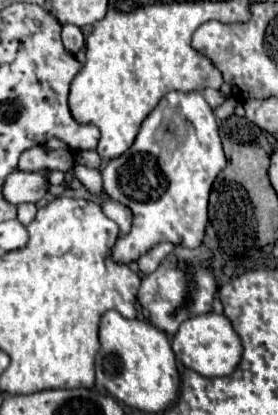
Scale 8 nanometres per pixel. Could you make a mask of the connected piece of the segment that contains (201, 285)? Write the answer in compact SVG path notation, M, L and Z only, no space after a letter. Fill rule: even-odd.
M202 244L198 250L186 250L184 246L176 246L176 250L170 256L166 256L160 268L148 274L140 284L138 292L140 306L150 312L152 324L170 336L176 334L178 326L184 320L212 310L216 280L210 270L204 270L200 266L202 260L210 260L210 250L206 248L206 244Z

